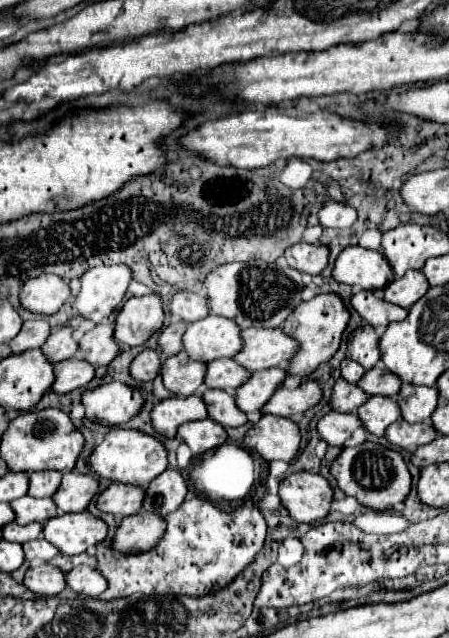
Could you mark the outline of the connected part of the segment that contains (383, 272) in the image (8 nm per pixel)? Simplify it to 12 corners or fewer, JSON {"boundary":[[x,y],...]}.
{"boundary":[[360,245],[338,255],[332,277],[372,291],[392,281],[380,251]]}

